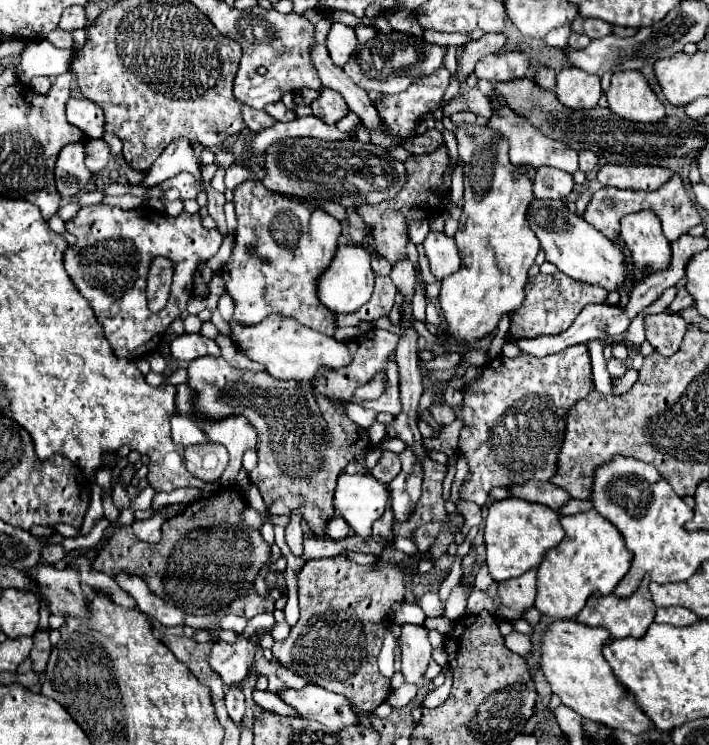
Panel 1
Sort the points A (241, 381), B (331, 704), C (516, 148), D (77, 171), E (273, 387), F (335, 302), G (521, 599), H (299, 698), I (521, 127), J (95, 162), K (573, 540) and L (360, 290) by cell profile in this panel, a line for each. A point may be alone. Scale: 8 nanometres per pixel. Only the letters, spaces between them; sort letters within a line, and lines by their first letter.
A E
B H
C I
D
F L
G
J
K

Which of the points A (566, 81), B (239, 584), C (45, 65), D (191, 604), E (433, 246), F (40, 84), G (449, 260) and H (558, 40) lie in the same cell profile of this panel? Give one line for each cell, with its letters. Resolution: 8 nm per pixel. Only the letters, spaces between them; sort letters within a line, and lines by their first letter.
A
B D
C
E G
F
H

